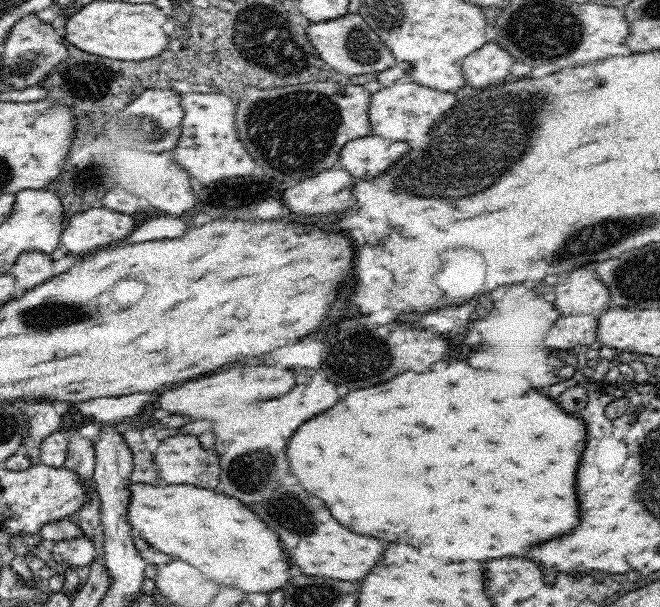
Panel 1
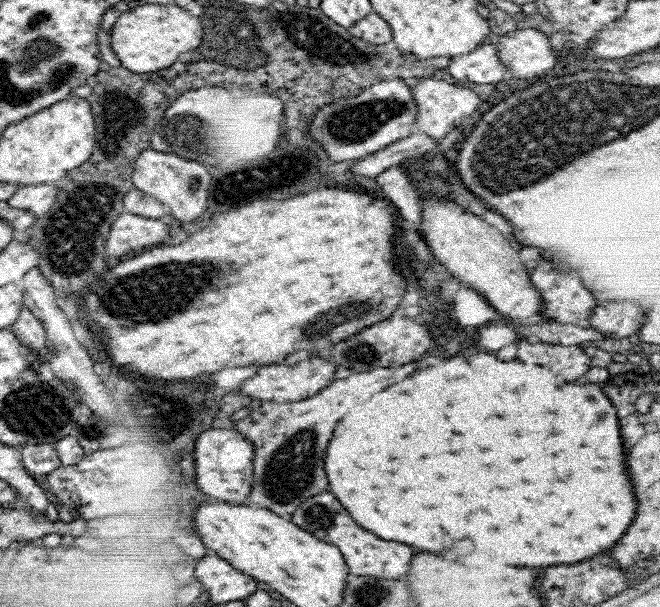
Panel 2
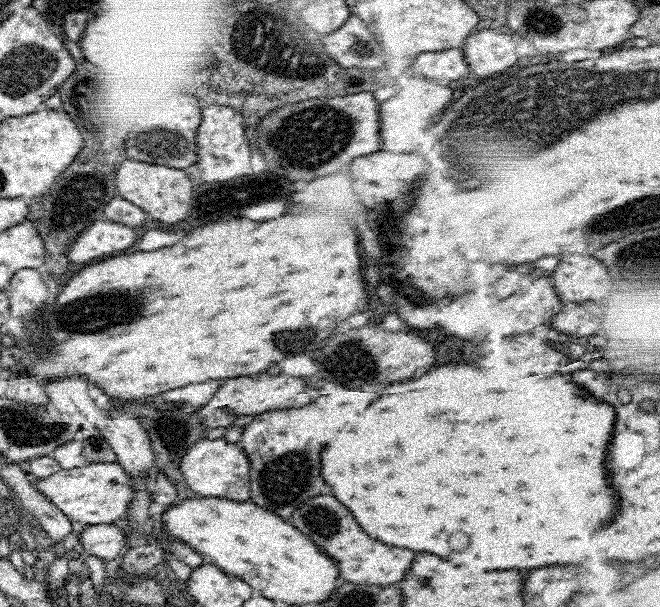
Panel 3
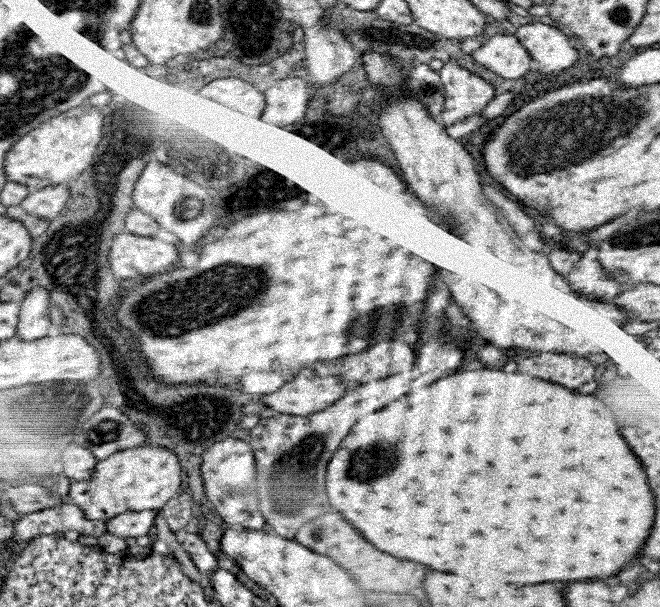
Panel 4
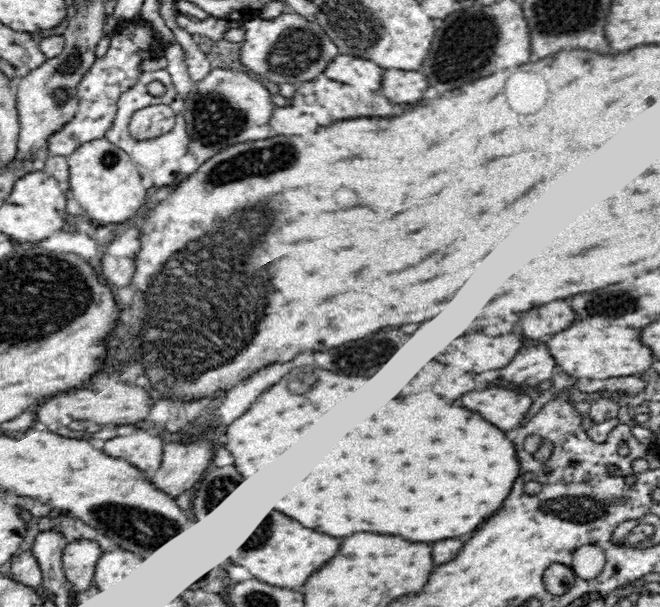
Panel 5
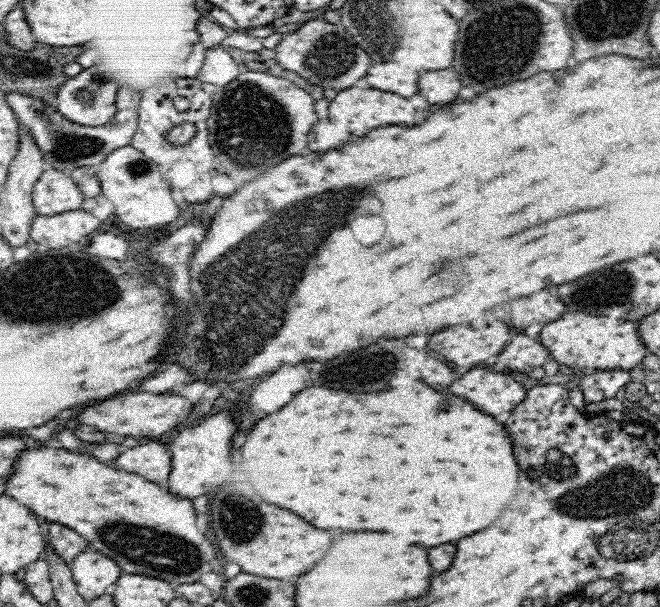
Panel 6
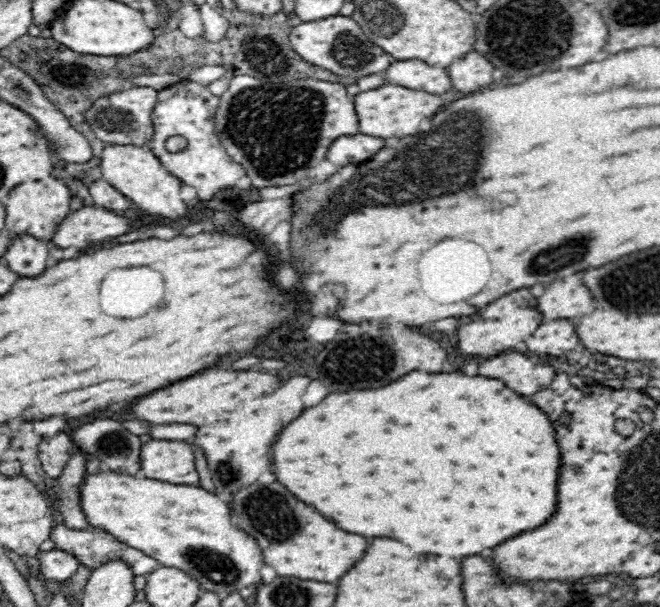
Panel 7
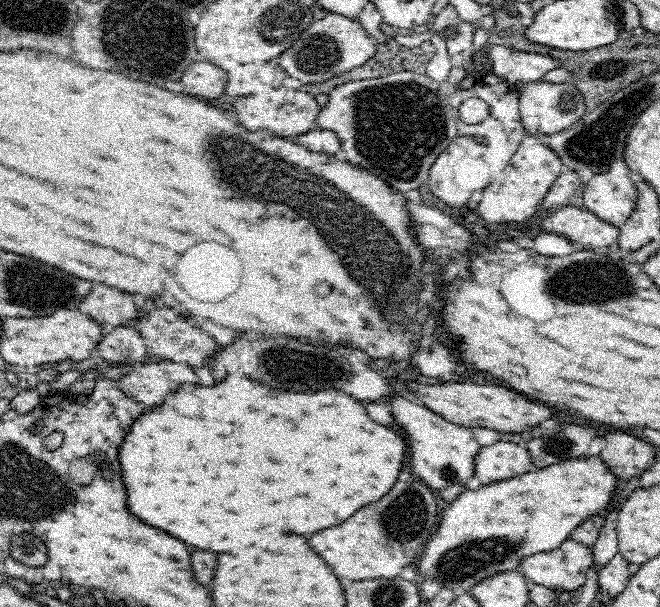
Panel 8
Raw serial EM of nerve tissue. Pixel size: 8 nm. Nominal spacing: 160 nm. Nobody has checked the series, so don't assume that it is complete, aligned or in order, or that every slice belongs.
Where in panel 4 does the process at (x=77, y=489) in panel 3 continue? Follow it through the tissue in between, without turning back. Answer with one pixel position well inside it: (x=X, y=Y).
(x=145, y=478)

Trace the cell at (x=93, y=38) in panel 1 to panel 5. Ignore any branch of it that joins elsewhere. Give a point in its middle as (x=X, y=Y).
(x=25, y=1)

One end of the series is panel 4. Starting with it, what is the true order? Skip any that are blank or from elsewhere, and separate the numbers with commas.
4, 2, 3, 1, 7, 8, 6, 5

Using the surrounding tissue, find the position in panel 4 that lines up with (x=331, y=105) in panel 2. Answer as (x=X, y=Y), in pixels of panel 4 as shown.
(x=341, y=89)

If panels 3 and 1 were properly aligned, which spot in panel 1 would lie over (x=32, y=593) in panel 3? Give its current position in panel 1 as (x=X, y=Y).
(x=17, y=587)

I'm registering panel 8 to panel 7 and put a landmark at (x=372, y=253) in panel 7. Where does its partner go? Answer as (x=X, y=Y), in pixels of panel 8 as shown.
(x=287, y=253)

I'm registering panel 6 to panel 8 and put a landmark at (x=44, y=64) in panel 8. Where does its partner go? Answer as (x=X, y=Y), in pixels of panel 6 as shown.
(x=615, y=64)

